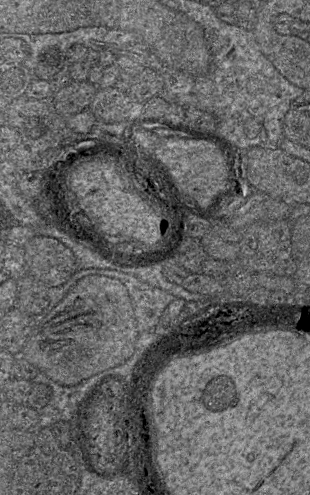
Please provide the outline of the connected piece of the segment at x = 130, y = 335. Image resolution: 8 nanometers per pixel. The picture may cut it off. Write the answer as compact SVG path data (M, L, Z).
M88 275L80 279L44 317L20 356L63 386L75 386L126 362L133 354L137 329L126 287L117 279Z

